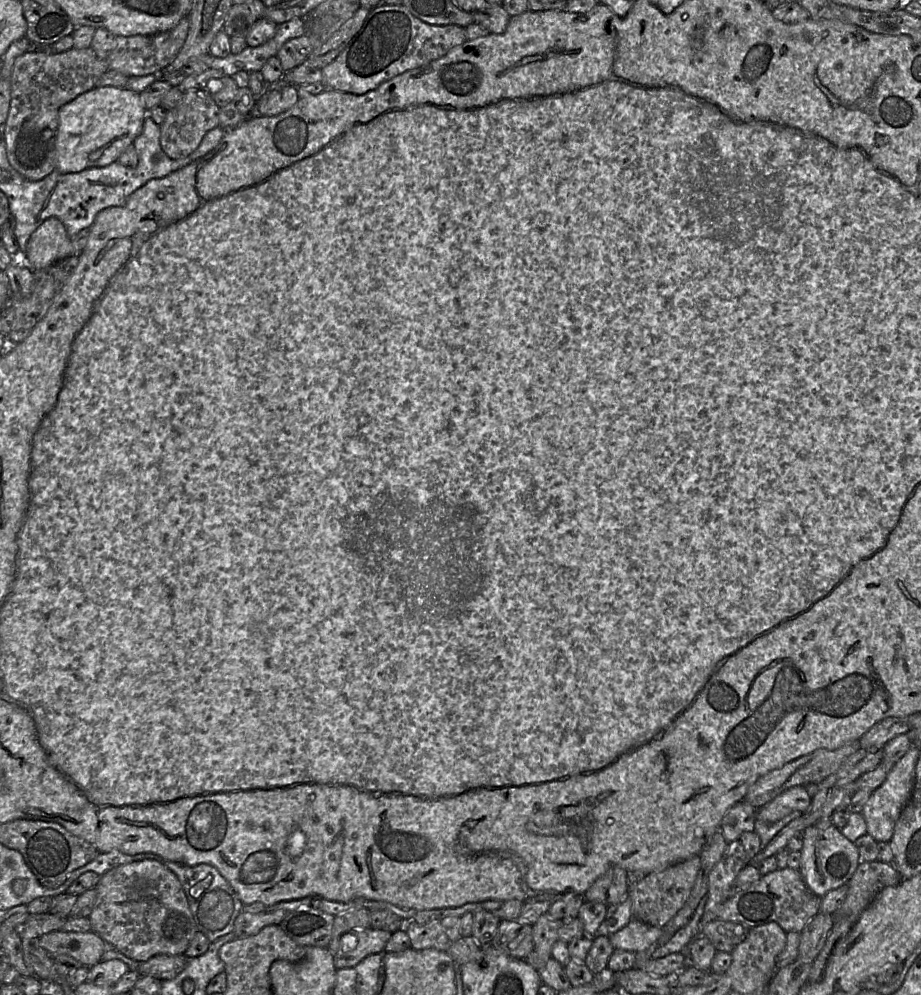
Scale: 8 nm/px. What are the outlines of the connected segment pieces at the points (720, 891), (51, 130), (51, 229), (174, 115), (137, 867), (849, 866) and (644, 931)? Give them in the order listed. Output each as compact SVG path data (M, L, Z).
M745 832L728 843L720 861L710 871L706 905L699 922L699 934L703 924L715 920L718 907L728 898L728 890L738 873L761 850L759 835Z
M72 48L62 53L51 53L46 49L31 49L16 58L10 77L10 110L5 122L6 153L9 164L29 181L39 181L56 169L56 137L59 109L95 88L97 80L109 70L107 59L99 58L91 48Z
M46 219L31 235L25 250L26 265L40 270L72 255L72 242L63 223Z
M202 90L184 91L181 102L166 112L166 118L160 125L161 148L171 159L184 158L194 152L206 133L219 127L219 124L219 107L209 93Z
M153 859L119 865L100 876L95 886L96 900L89 915L92 932L128 958L143 962L156 955L183 955L198 932L188 899L178 877Z
M817 822L803 831L800 874L812 893L818 897L846 884L859 864L859 851L831 822Z
M632 918L626 926L609 936L609 940L615 950L640 953L648 950L662 936L662 928Z

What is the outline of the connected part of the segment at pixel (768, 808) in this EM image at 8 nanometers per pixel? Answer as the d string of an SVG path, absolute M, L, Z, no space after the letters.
M802 785L785 790L771 801L757 809L756 818L767 822L776 822L793 811L804 813L808 810L812 798Z

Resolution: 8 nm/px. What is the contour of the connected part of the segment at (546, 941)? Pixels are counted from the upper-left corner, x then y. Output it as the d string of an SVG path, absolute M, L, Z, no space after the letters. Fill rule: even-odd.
M547 913L532 925L534 948L525 961L535 970L542 968L552 957L552 949L559 941L559 929L562 925L562 922L551 918Z

